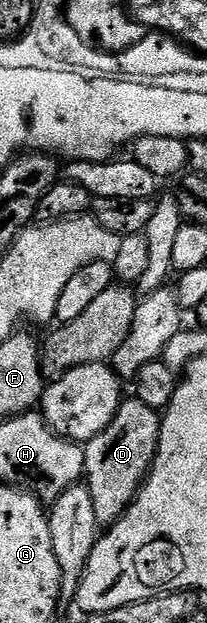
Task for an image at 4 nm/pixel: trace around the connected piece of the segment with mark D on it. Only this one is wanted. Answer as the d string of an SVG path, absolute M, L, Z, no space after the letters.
M130 396L123 401L122 407L118 409L112 420L112 424L108 424L108 428L104 428L104 432L97 434L91 442L85 443L85 477L88 479L89 488L93 492L99 523L113 524L117 522L134 502L134 499L137 498L139 492L142 491L147 478L150 477L150 471L155 469L160 453L162 419L163 415L146 404L144 400L140 400L136 396Z

